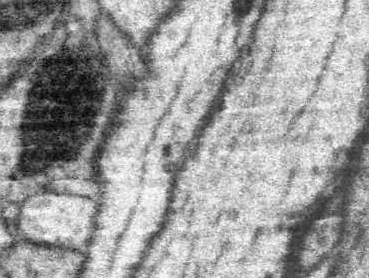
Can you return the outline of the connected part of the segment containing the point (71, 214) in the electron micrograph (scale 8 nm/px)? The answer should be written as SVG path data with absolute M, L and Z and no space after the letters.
M45 190L24 198L19 206L17 225L23 232L23 237L64 249L85 250L85 238L89 238L89 218L93 218L97 210L96 198Z

